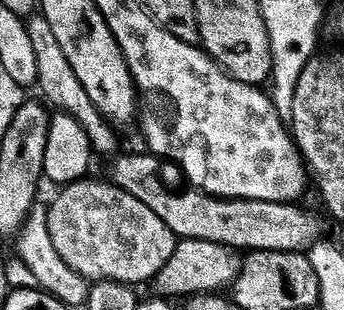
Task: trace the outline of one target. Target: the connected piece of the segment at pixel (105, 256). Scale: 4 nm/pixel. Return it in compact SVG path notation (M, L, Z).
M83 176L75 182L67 182L62 190L46 206L46 219L48 220L48 236L52 236L52 245L68 268L80 272L80 276L87 280L107 278L117 282L149 283L160 268L164 268L168 256L172 256L176 235L148 204L136 200L136 196L128 196L124 188L113 186L109 180L101 177L90 178Z

